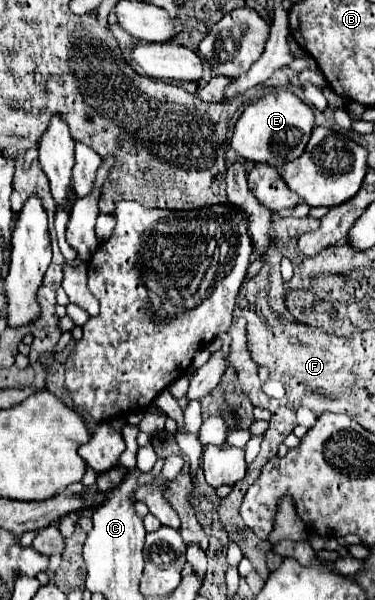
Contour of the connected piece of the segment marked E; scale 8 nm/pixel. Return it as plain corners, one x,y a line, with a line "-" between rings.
276,91
264,95
262,99
250,103
244,109
234,127
232,149
254,163
270,163
276,167
284,167
284,163
290,163
292,159
298,159
304,153
312,129
314,129
312,109
292,91

